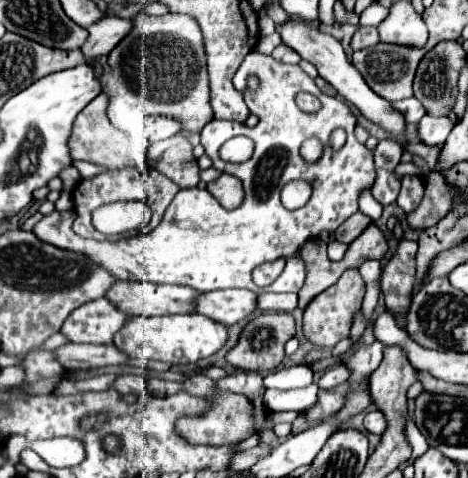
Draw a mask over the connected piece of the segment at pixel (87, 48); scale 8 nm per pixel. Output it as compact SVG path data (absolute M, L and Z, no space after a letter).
M105 16L91 24L89 38L81 46L81 52L87 62L93 62L99 56L107 56L133 28L133 20L123 20L115 16Z

